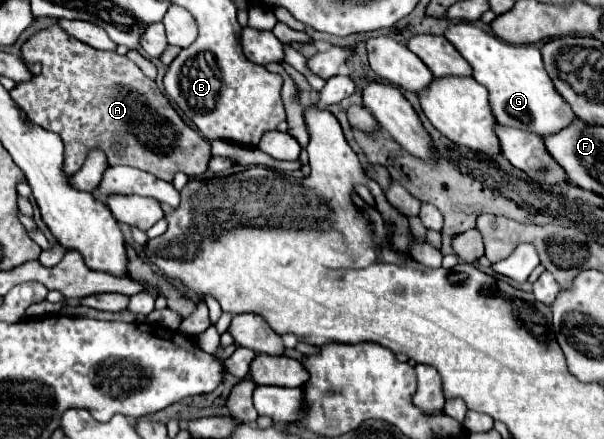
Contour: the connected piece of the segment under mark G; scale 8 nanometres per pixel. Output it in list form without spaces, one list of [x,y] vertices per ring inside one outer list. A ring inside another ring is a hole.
[[[465,21],[447,29],[445,37],[469,61],[475,81],[487,87],[491,109],[495,111],[495,119],[499,125],[547,137],[575,121],[571,105],[559,95],[559,91],[555,91],[555,85],[551,83],[551,77],[543,67],[541,51],[535,45],[505,43],[499,37]]]

